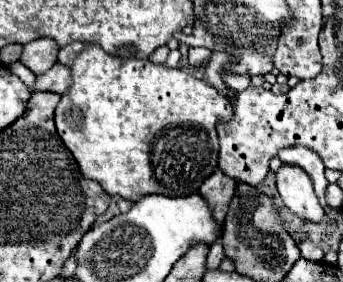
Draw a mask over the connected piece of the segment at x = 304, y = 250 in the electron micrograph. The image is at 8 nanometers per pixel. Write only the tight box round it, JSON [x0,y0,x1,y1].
[298,241,324,261]

